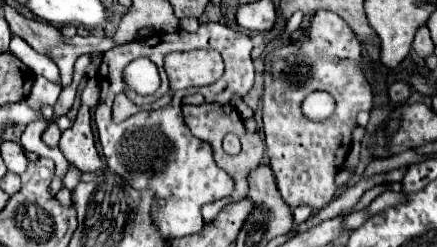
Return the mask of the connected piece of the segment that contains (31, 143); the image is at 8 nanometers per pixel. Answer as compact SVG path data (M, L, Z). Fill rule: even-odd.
M36 119L36 121L32 121L32 123L28 123L26 125L26 131L22 133L22 147L26 149L26 151L34 151L34 153L38 153L40 157L48 157L48 159L52 159L54 163L56 163L56 175L58 177L62 177L66 171L68 171L68 161L66 161L66 157L62 155L62 151L58 149L58 147L48 147L44 141L42 141L42 133L46 131L46 127L48 127L48 123L44 121L44 119Z

